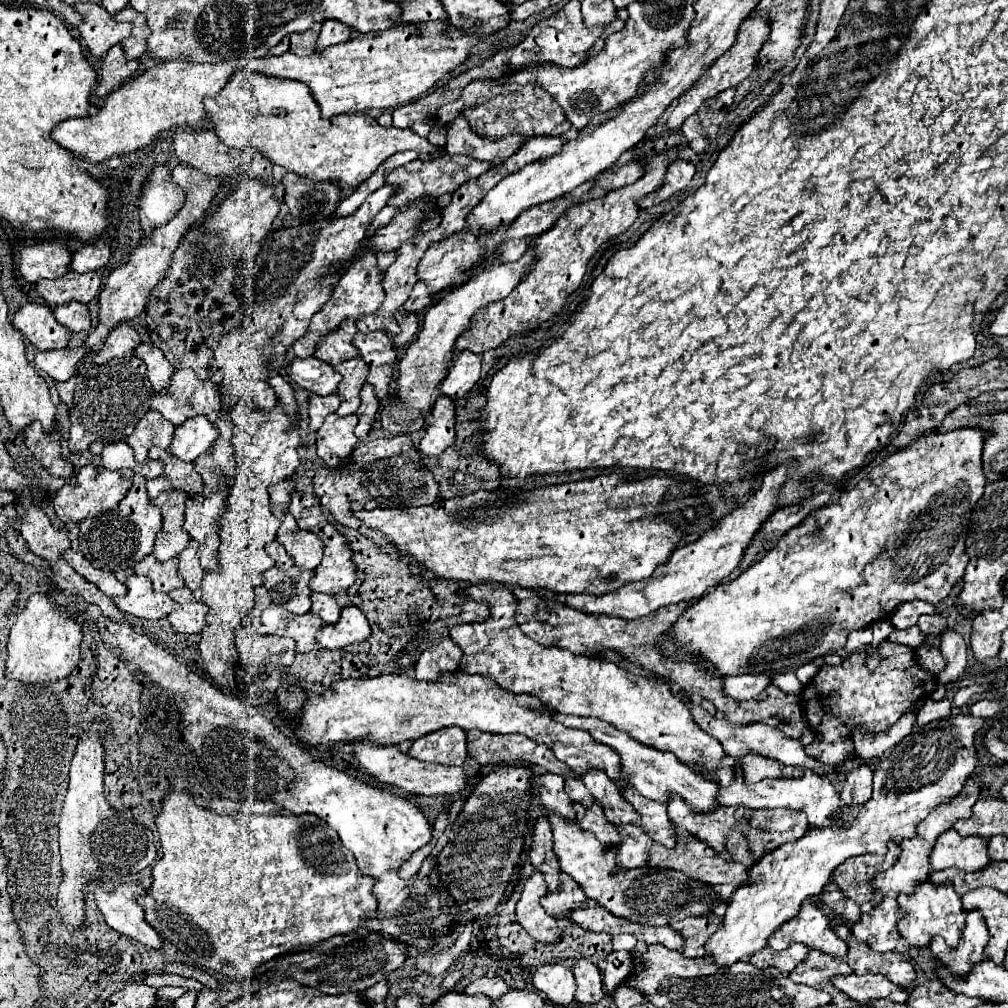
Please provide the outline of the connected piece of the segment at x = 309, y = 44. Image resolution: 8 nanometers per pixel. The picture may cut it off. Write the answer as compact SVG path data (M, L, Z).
M315 22L315 26L311 30L305 30L301 34L289 34L287 38L283 38L277 46L271 48L271 54L273 56L279 56L283 52L293 52L297 56L307 56L315 50L317 46L317 38L319 38L319 30L321 30L321 24Z

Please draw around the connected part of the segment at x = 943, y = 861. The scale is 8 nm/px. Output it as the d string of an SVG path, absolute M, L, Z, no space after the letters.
M947 830L937 838L937 844L931 852L933 870L957 868L963 872L983 870L989 866L987 856L987 838L979 836L959 836L955 830Z

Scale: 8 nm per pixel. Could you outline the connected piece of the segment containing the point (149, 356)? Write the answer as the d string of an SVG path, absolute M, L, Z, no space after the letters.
M139 344L135 348L135 356L141 358L147 364L147 378L151 380L153 390L155 392L165 390L169 386L169 382L171 382L173 368L167 362L167 358L163 356L163 352L153 344Z

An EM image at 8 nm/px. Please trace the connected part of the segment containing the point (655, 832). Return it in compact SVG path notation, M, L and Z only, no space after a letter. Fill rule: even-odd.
M627 788L623 798L641 814L641 828L659 844L673 848L677 844L675 830L677 826L667 816L667 806L661 802L653 802L643 798L635 788Z

